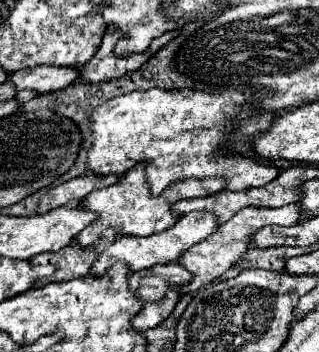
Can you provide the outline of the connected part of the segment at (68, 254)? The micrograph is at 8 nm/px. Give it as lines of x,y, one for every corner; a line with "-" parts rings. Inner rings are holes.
108,237
98,239
90,247
80,247
76,243
70,243
70,245
66,245
64,249
56,251
56,253
44,253
44,255
32,257
30,259
32,265
38,265
38,263
46,265
46,263
50,263
50,265
56,267
54,275
38,279
32,287
42,287
42,285
46,285
50,281
66,281
66,279
78,279
82,275
88,275
92,263
96,261
98,253
106,247
106,243
108,243

